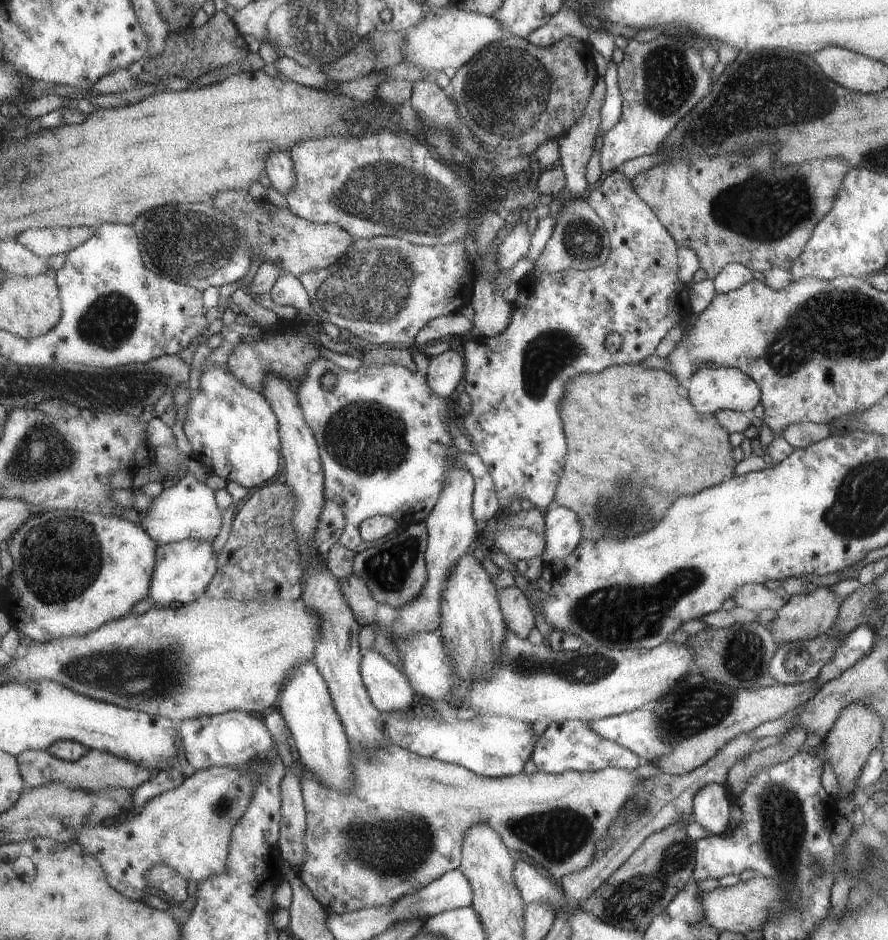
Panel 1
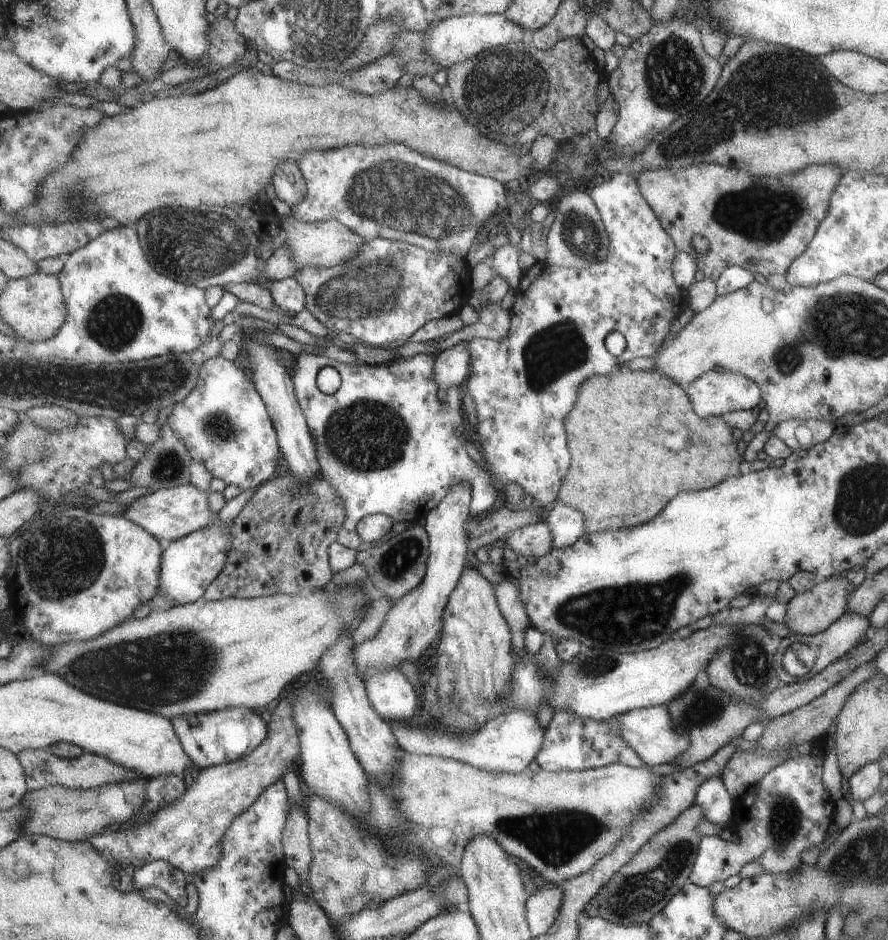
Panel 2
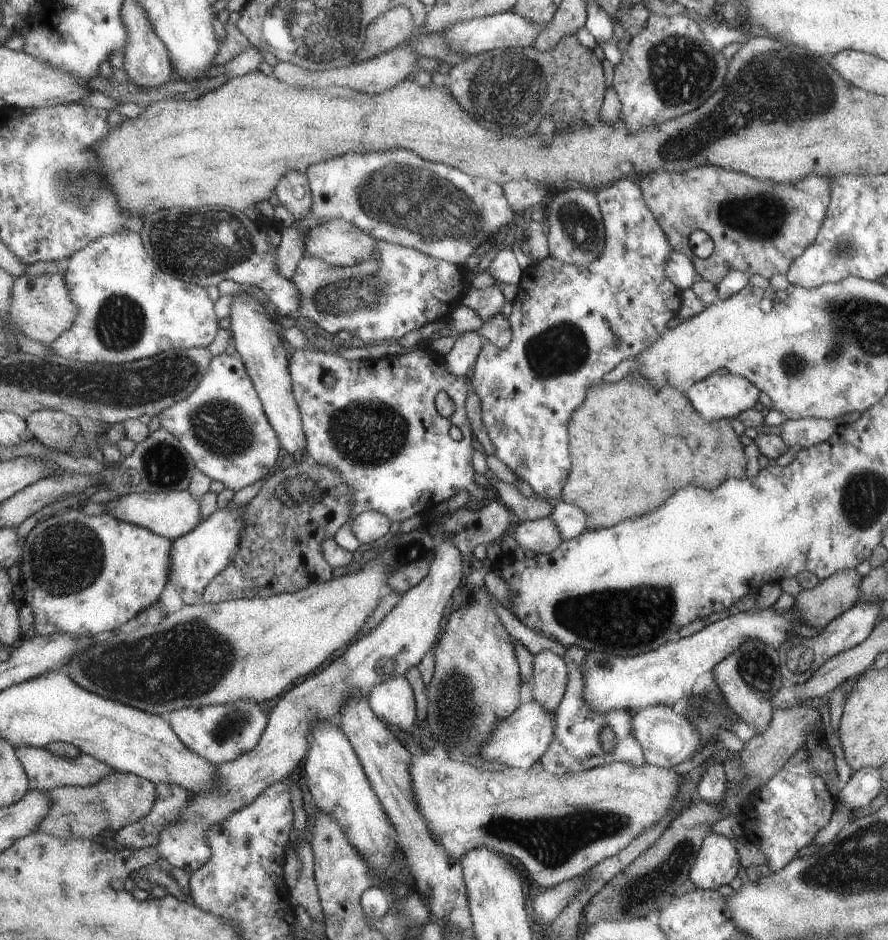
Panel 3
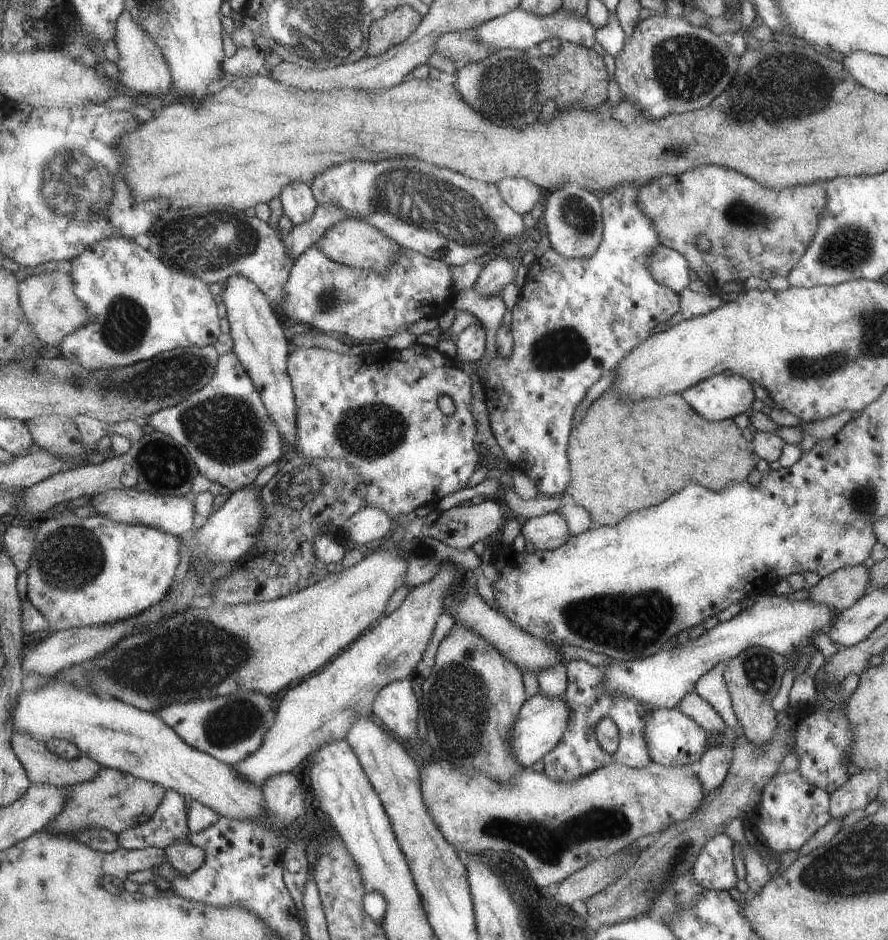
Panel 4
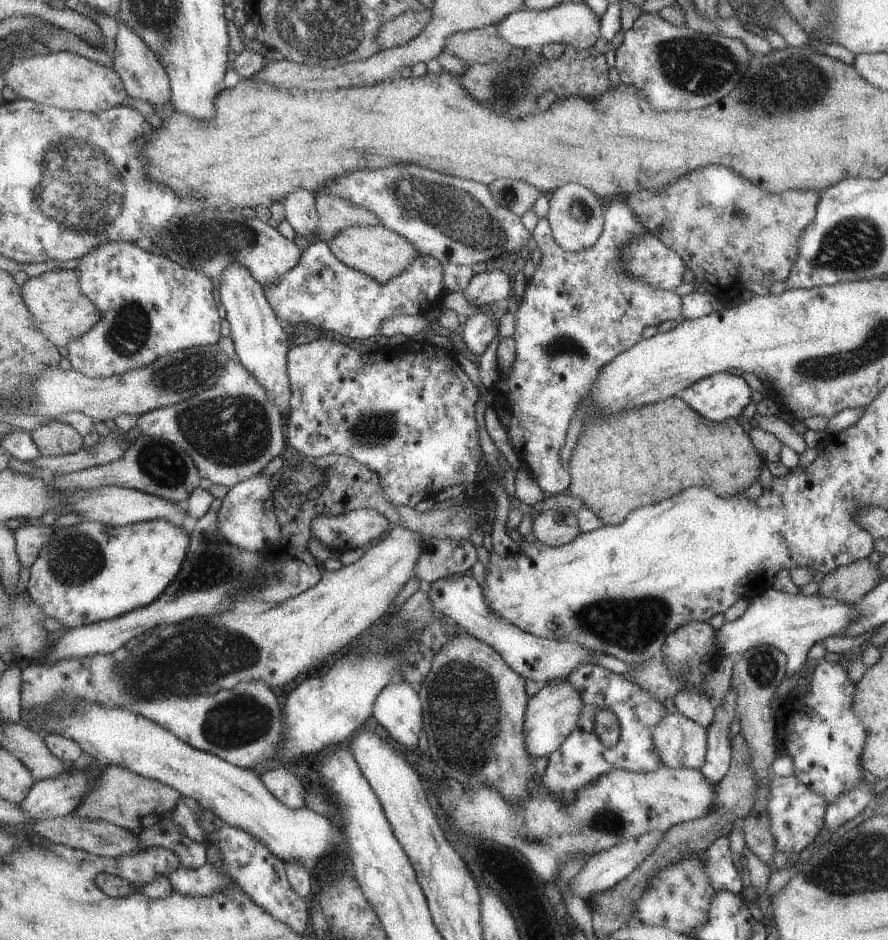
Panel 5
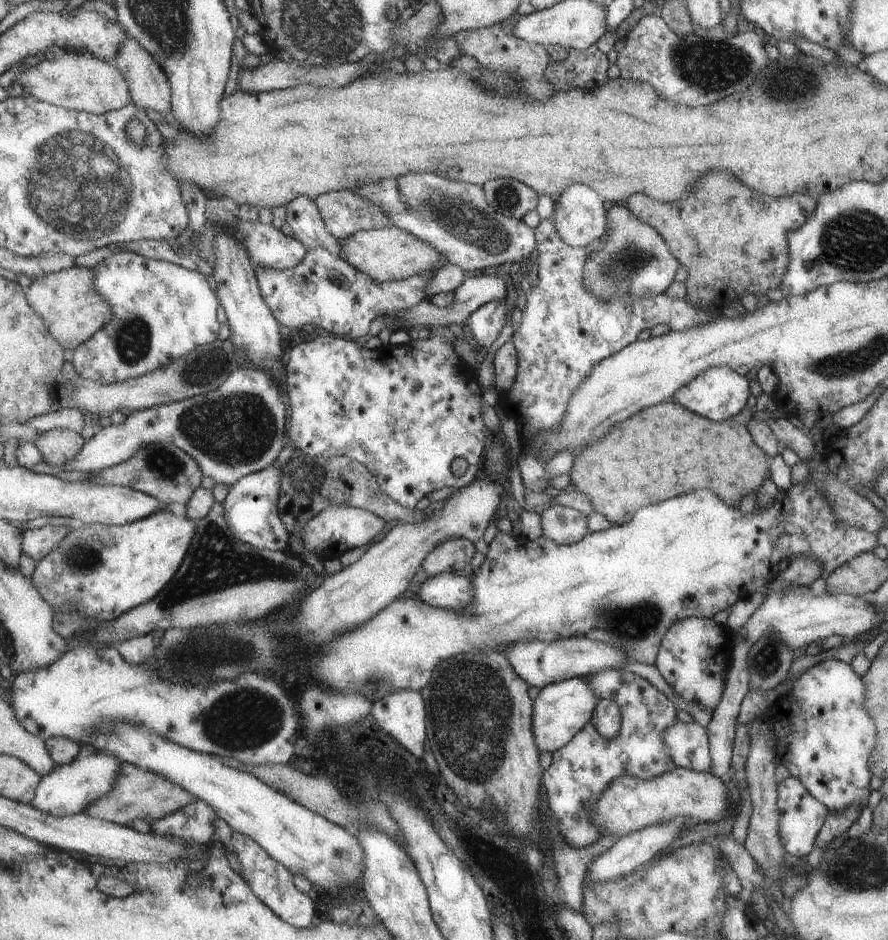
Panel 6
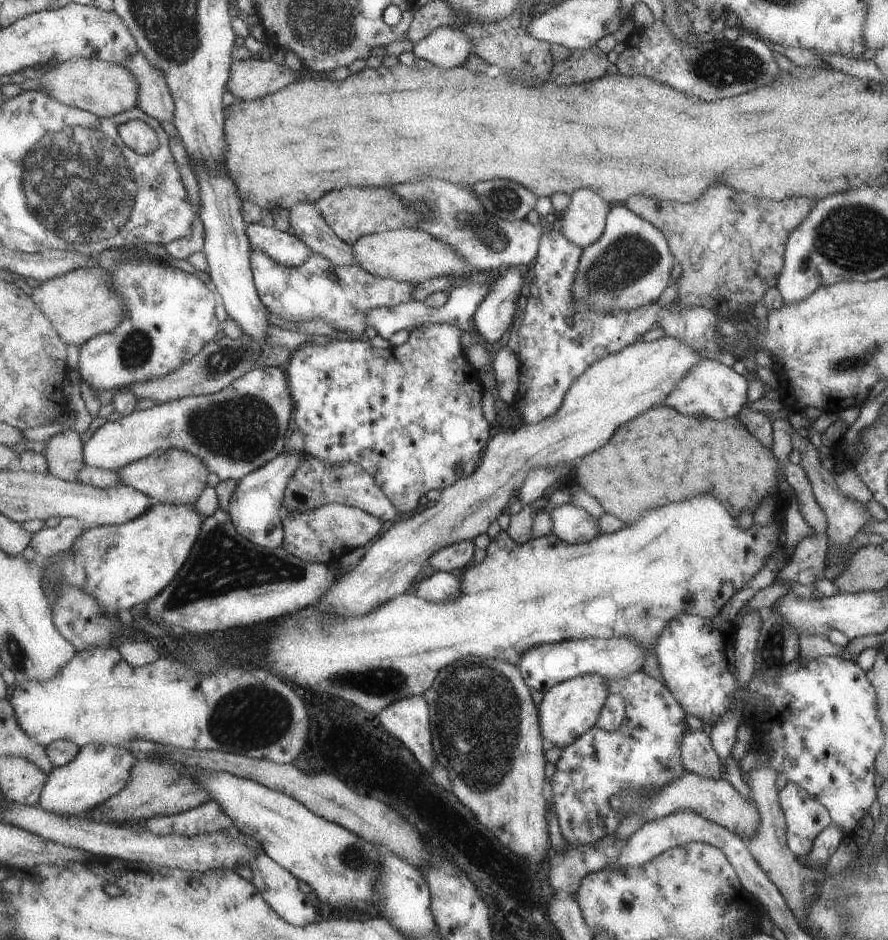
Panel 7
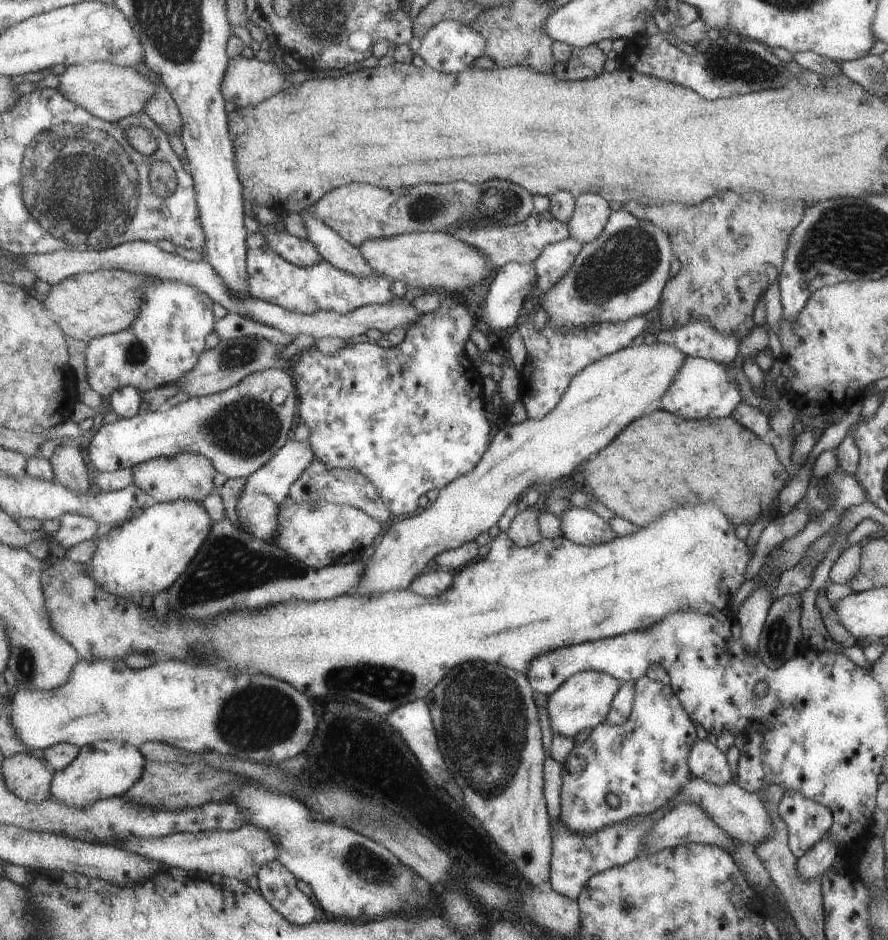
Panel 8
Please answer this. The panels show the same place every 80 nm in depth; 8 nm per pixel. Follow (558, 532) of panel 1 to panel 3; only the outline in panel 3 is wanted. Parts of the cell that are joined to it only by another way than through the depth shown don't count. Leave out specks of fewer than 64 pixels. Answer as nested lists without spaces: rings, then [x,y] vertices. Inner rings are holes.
[[[561,500],[554,502],[549,516],[556,522],[562,541],[572,539],[586,529],[586,514],[578,506],[564,503]]]

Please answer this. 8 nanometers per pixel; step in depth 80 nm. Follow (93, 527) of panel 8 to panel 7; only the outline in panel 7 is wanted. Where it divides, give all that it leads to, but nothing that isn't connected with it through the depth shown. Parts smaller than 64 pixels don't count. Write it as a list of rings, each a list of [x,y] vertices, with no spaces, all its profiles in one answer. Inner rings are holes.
[[[66,517],[55,527],[44,526],[38,532],[33,533],[31,548],[35,551],[37,558],[46,559],[62,552],[66,552],[73,546],[73,540],[83,536],[83,532],[89,529],[81,520],[74,517]]]

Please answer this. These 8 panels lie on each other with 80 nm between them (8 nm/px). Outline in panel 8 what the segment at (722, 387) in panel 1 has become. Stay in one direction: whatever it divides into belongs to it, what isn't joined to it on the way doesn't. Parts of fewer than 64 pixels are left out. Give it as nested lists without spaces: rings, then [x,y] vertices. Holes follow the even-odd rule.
[[[689,357],[681,366],[680,372],[673,378],[668,390],[652,408],[673,412],[679,418],[695,420],[709,414],[715,419],[720,419],[729,416],[741,402],[740,387],[727,374],[727,366],[699,357]]]

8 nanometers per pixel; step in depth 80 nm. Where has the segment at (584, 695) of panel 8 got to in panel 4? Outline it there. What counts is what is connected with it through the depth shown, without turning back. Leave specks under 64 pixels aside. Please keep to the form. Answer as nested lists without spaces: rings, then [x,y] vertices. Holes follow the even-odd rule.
[[[535,693],[524,702],[516,722],[510,731],[510,751],[514,754],[520,765],[528,767],[535,761],[541,760],[544,754],[553,750],[561,741],[562,734],[566,730],[570,708],[563,696],[552,697],[543,693]]]

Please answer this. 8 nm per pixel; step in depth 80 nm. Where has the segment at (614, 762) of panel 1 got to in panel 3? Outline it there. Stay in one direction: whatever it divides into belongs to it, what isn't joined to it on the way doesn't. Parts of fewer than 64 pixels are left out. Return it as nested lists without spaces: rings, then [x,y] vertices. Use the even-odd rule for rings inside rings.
[[[566,647],[564,663],[567,671],[567,680],[561,700],[554,710],[556,715],[555,733],[548,749],[545,750],[537,765],[541,770],[560,775],[563,773],[580,773],[607,763],[621,761],[629,766],[644,765],[647,760],[638,742],[632,737],[631,719],[635,711],[629,709],[609,709],[603,712],[594,711],[582,697],[584,691],[582,658],[586,650],[581,647]],[[605,727],[612,729],[616,735],[616,743],[612,751],[603,750],[599,734]]]

